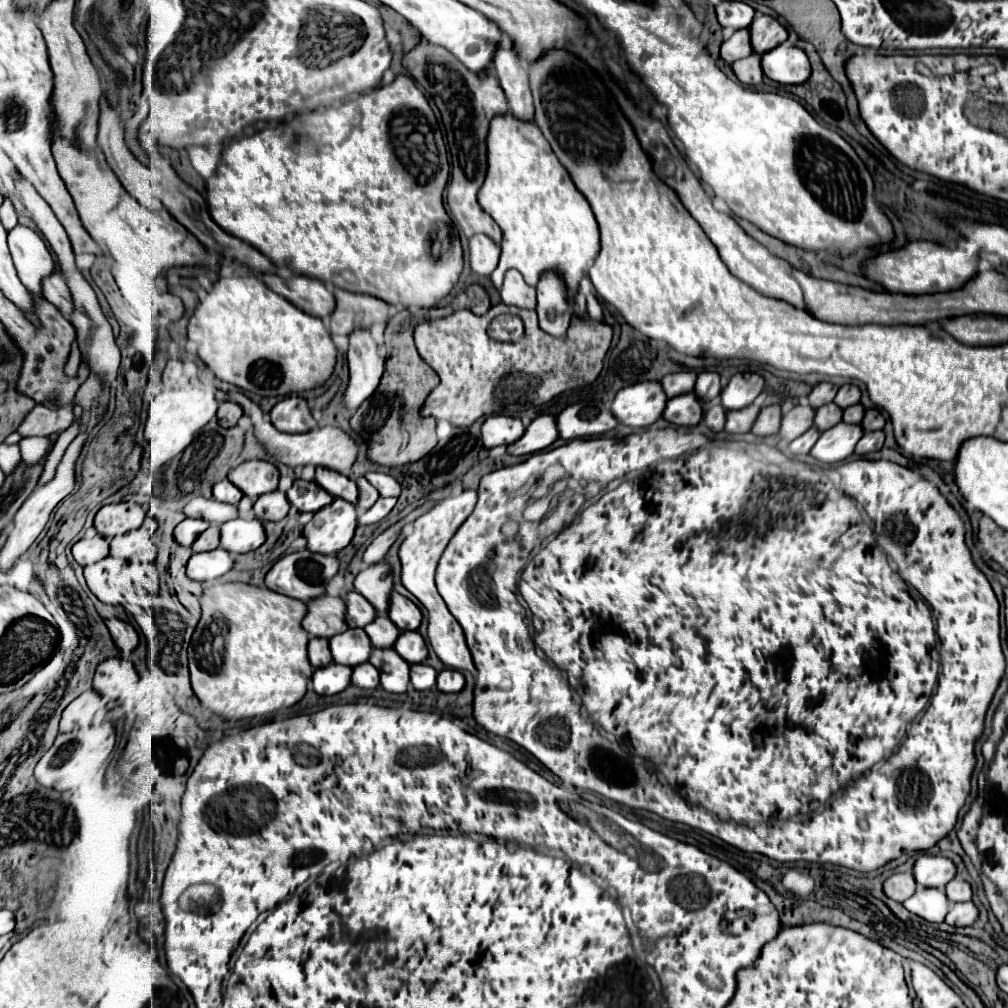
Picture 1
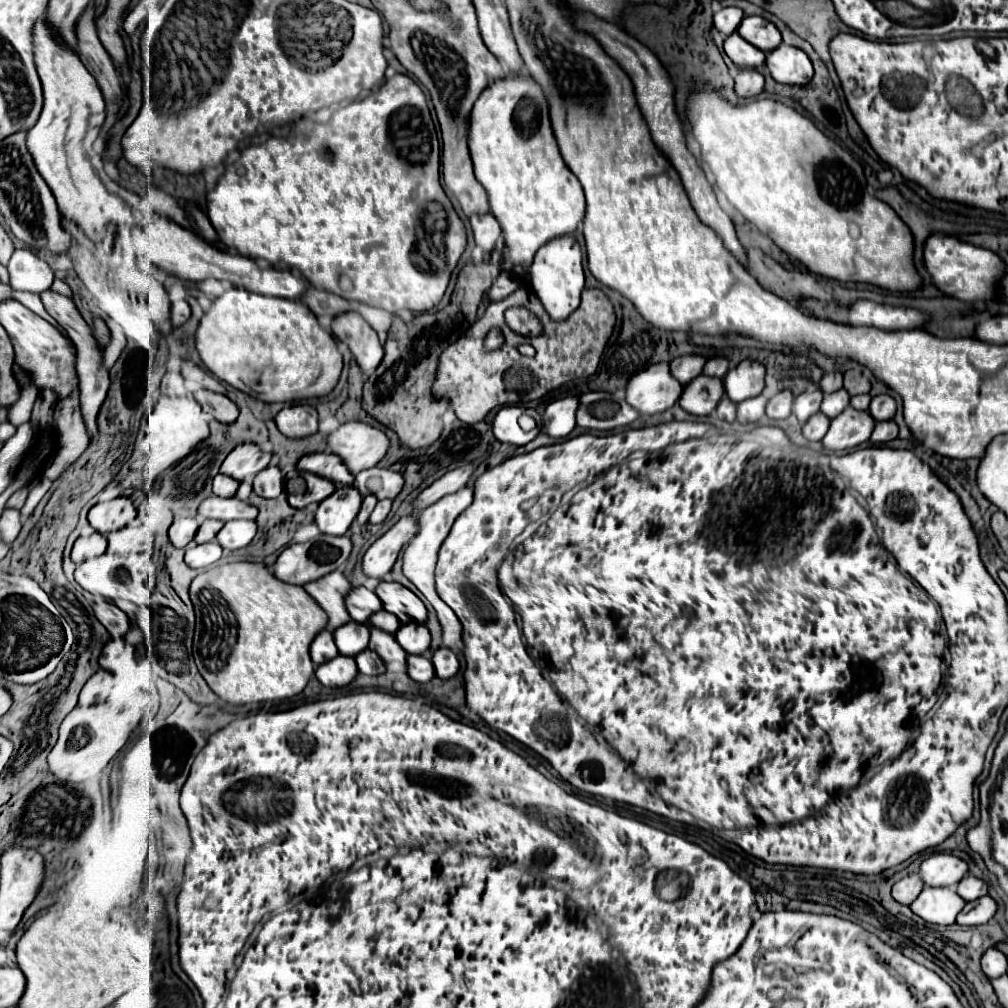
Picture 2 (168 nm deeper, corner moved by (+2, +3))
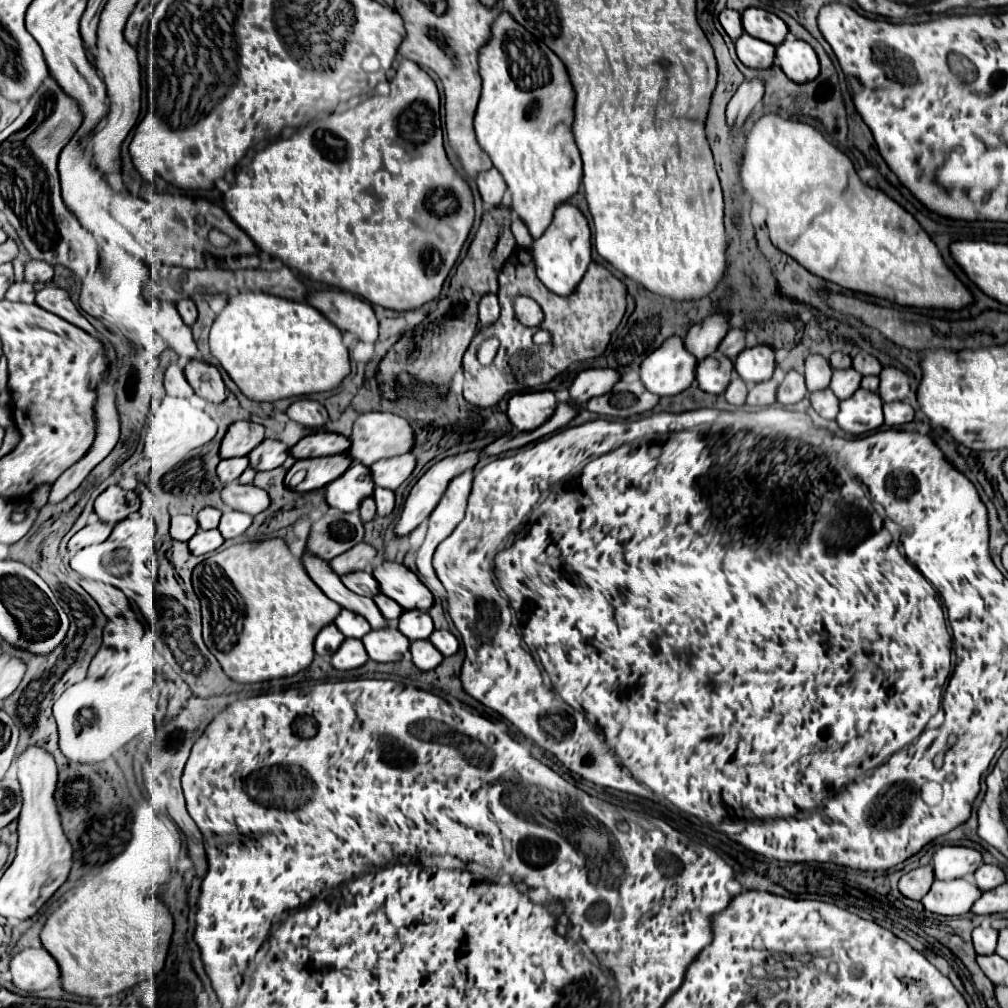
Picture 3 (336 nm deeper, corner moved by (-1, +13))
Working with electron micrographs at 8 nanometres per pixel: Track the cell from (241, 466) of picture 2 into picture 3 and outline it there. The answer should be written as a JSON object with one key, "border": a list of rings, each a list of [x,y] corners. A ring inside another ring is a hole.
{"border":[[[235,421],[229,425],[223,441],[219,455],[221,459],[229,457],[245,457],[249,455],[251,449],[255,449],[265,437],[263,425],[251,423],[251,421]]]}

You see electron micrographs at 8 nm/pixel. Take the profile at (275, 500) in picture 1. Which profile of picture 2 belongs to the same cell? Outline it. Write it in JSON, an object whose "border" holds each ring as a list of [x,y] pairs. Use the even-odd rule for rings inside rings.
{"border":[[[276,465],[266,467],[262,473],[254,477],[254,493],[258,497],[274,499],[284,491],[284,475]]]}

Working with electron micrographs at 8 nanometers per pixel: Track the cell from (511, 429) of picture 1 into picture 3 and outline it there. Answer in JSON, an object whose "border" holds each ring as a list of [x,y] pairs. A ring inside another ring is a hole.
{"border":[[[553,391],[515,393],[509,399],[507,415],[519,431],[533,431],[553,415],[555,405],[557,405],[557,399]]]}

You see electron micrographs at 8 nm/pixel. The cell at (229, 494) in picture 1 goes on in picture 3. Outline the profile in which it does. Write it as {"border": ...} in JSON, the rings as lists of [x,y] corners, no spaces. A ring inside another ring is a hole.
{"border":[[[233,457],[233,459],[221,459],[221,463],[217,465],[217,475],[223,483],[235,481],[245,469],[249,467],[249,459],[247,457]]]}

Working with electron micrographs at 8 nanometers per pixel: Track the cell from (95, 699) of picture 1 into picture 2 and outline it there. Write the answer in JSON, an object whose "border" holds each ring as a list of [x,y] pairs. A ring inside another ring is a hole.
{"border":[[[98,671],[90,677],[90,681],[84,685],[78,705],[96,705],[100,701],[106,701],[108,693],[110,693],[110,683],[112,683],[112,675],[106,671]]]}

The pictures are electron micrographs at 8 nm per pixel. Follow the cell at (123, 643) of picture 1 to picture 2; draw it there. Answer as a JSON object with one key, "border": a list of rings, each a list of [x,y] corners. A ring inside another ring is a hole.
{"border":[[[98,599],[98,603],[94,603],[94,615],[98,617],[98,621],[108,629],[108,633],[116,639],[116,637],[124,637],[130,629],[128,625],[128,617],[124,611],[120,611],[114,603],[108,603],[104,599]]]}

